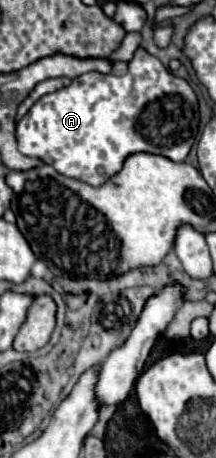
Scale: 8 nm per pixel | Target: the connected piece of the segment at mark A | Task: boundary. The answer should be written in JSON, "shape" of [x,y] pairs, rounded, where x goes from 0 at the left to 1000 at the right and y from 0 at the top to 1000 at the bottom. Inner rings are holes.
{"shape":[[[639,105],[620,114],[620,127],[593,135],[583,162],[528,166],[528,162],[398,157],[343,170],[324,188],[194,210],[83,266],[74,301],[102,336],[204,349],[213,358],[250,362],[278,380],[315,389],[463,406],[472,397],[491,397],[491,389],[509,389],[565,367],[583,341],[630,332],[741,336],[806,354],[852,354],[917,293],[917,258],[926,258],[917,214],[880,192],[880,183],[778,157],[741,140],[741,131],[694,122],[667,105]]]}

